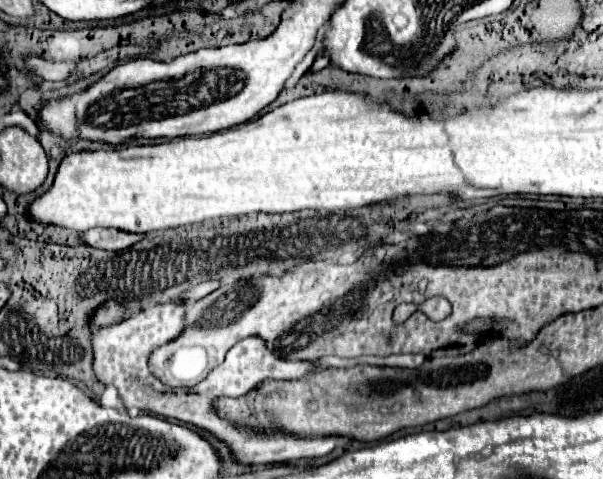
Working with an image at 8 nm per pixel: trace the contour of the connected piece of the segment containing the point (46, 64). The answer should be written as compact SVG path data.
M30 55L30 57L28 57L28 67L30 67L36 75L40 75L40 77L44 77L44 79L48 79L48 81L64 81L64 79L68 79L68 77L72 75L76 63L72 63L72 61L50 63L50 61L44 61L44 59L36 57L36 55Z

